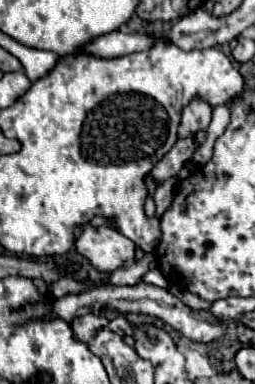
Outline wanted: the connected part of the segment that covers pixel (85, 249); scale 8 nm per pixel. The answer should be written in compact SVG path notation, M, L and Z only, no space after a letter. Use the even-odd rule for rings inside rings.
M87 226L85 232L79 236L79 240L75 242L75 246L77 254L87 258L91 266L103 274L111 274L113 270L135 260L133 240L121 236L121 232L109 226L99 228Z

